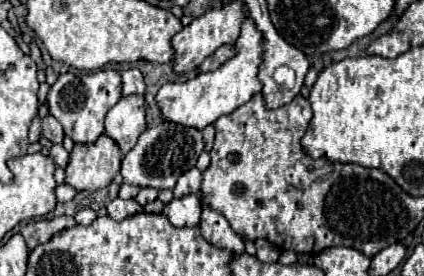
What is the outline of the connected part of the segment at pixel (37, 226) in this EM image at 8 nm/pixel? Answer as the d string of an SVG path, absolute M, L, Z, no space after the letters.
M54 216L52 220L36 220L36 222L32 220L32 222L28 222L28 224L20 230L20 234L24 236L28 248L34 250L38 244L48 242L54 234L58 234L58 232L64 230L64 228L72 228L74 224L76 224L76 222L74 222L74 218L70 218L70 216Z

